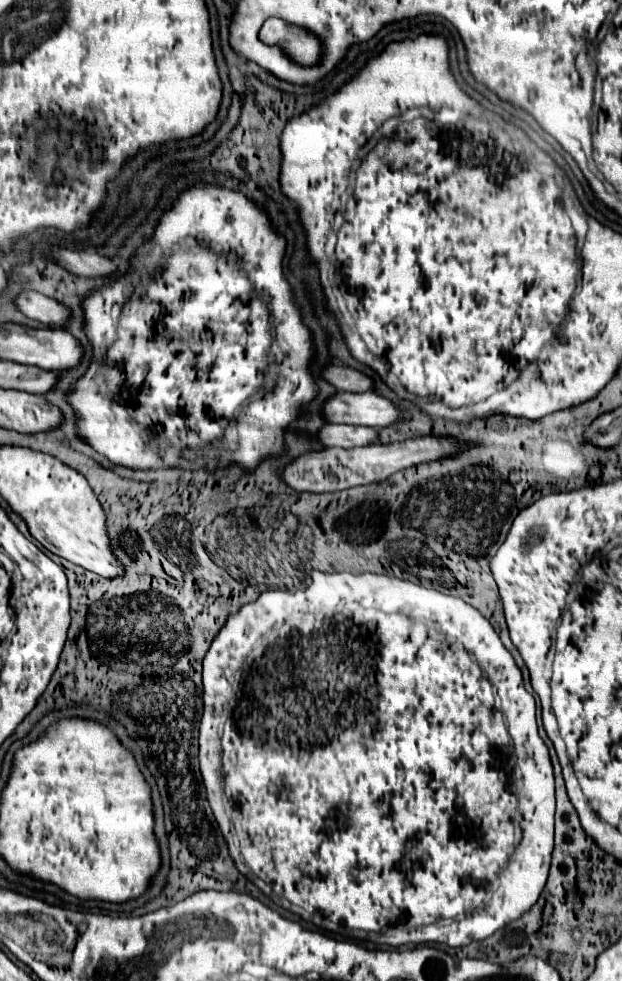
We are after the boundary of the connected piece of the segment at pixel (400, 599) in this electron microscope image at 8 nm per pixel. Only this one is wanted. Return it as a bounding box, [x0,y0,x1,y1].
[200,573,554,947]

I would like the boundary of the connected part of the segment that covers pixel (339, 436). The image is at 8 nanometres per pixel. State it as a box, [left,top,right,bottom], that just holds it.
[318,425,378,447]

